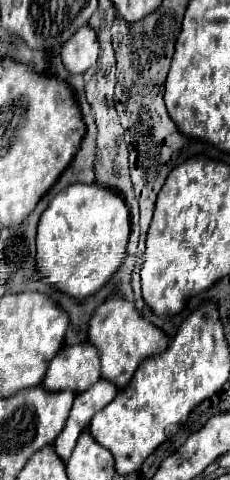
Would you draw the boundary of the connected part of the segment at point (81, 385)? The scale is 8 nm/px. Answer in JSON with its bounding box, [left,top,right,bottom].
[43,343,101,393]

